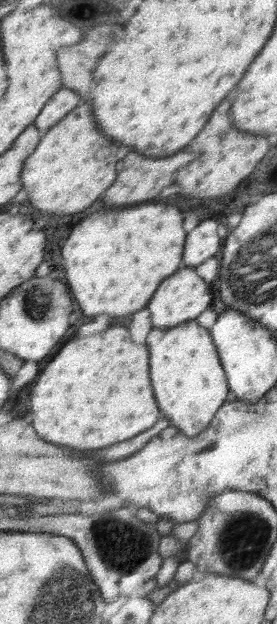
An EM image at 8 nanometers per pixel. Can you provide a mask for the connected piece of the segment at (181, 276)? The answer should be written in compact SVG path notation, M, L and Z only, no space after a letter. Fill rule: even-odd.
M180 268L148 303L153 327L168 329L196 319L212 303L212 293L196 268Z

